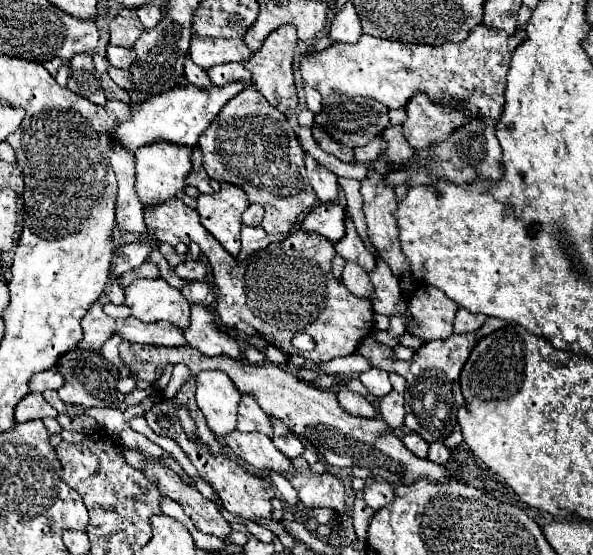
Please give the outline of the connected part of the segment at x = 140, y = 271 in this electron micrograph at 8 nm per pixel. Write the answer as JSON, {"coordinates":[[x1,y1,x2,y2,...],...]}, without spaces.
{"coordinates":[[148,260,148,262,142,262,138,268,134,268,134,270,126,272,126,274,122,274,122,276,118,278,118,284,124,288,124,286,128,286,132,280,136,280,136,278,158,278,158,276,160,276,158,266]]}

